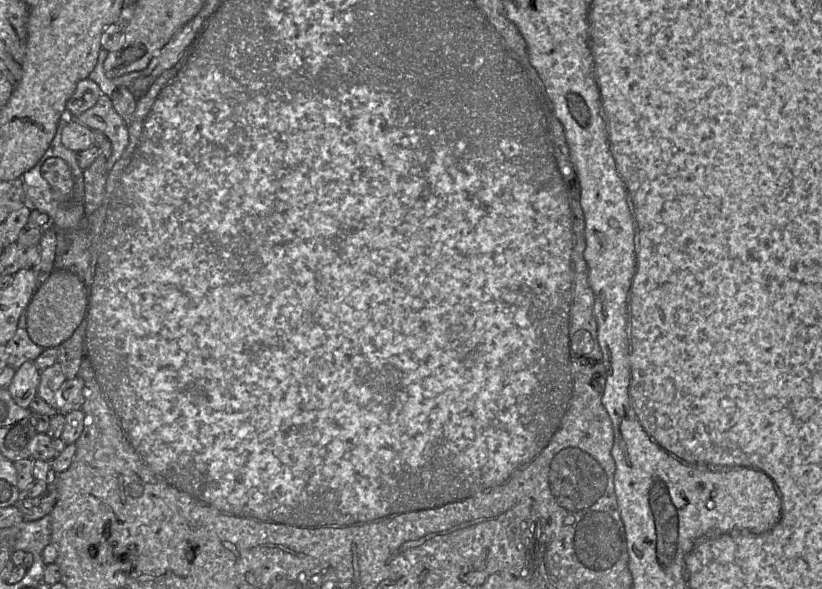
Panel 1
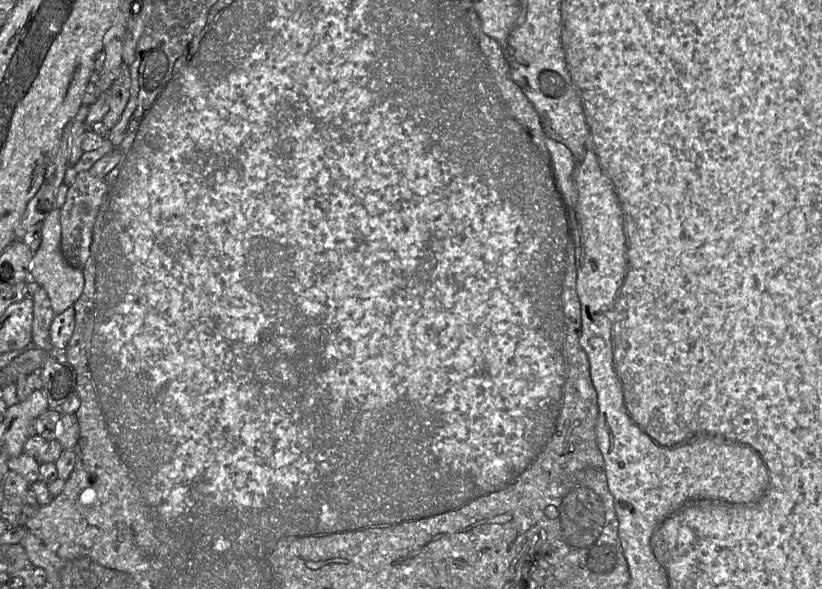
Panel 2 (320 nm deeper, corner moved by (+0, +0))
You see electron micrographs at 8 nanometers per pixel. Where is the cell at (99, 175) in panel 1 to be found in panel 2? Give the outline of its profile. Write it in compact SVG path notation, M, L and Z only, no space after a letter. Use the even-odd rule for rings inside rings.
M122 63L120 71L109 89L109 109L101 122L111 130L119 121L130 97L130 67Z

